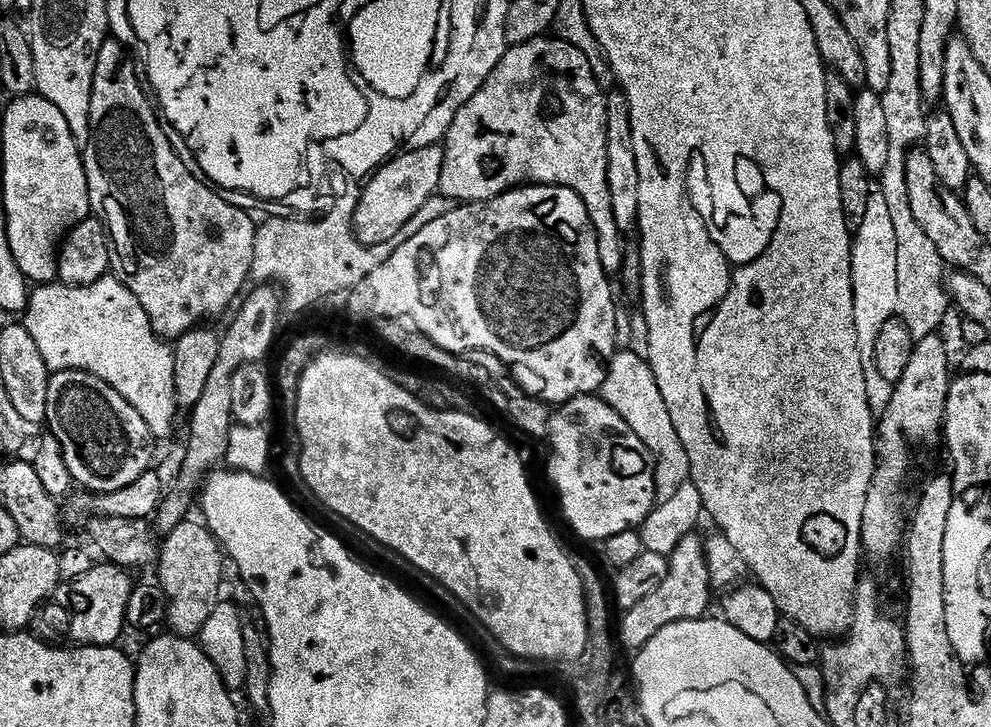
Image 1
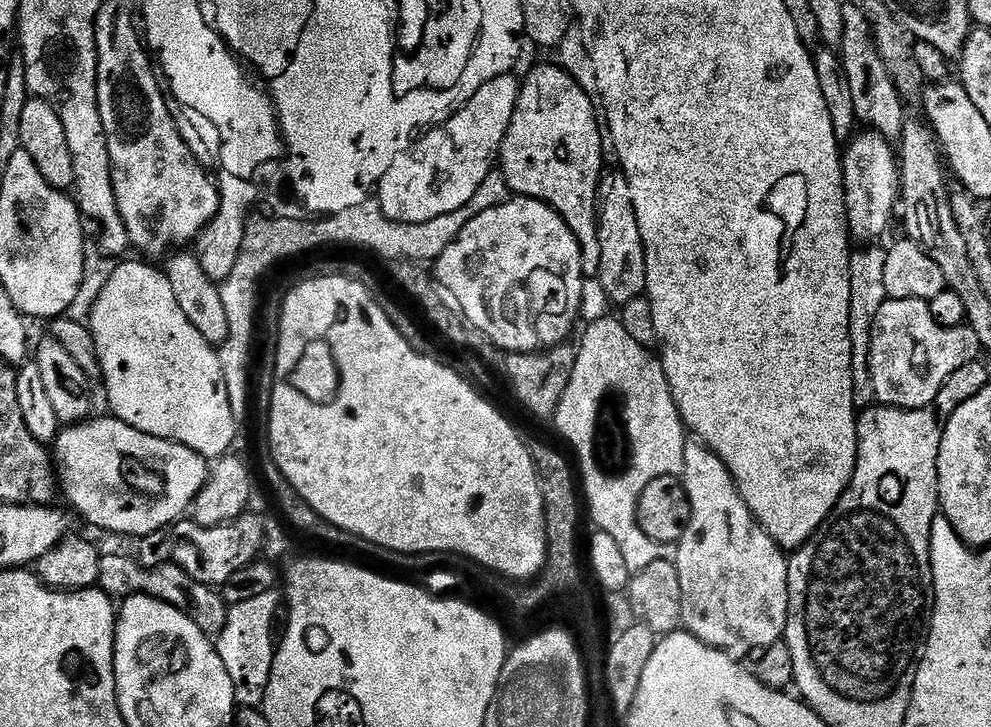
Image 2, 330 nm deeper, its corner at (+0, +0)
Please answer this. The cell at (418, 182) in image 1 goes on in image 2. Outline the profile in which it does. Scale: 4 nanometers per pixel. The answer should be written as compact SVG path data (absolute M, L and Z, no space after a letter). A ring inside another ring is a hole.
M509 74L486 82L486 86L482 86L482 90L478 90L466 106L455 109L447 120L428 128L412 147L395 158L378 185L378 199L389 220L395 224L425 224L431 220L455 217L472 201L474 194L481 192L489 183L500 159L506 130L510 130L510 122L518 106L521 81L514 77Z

